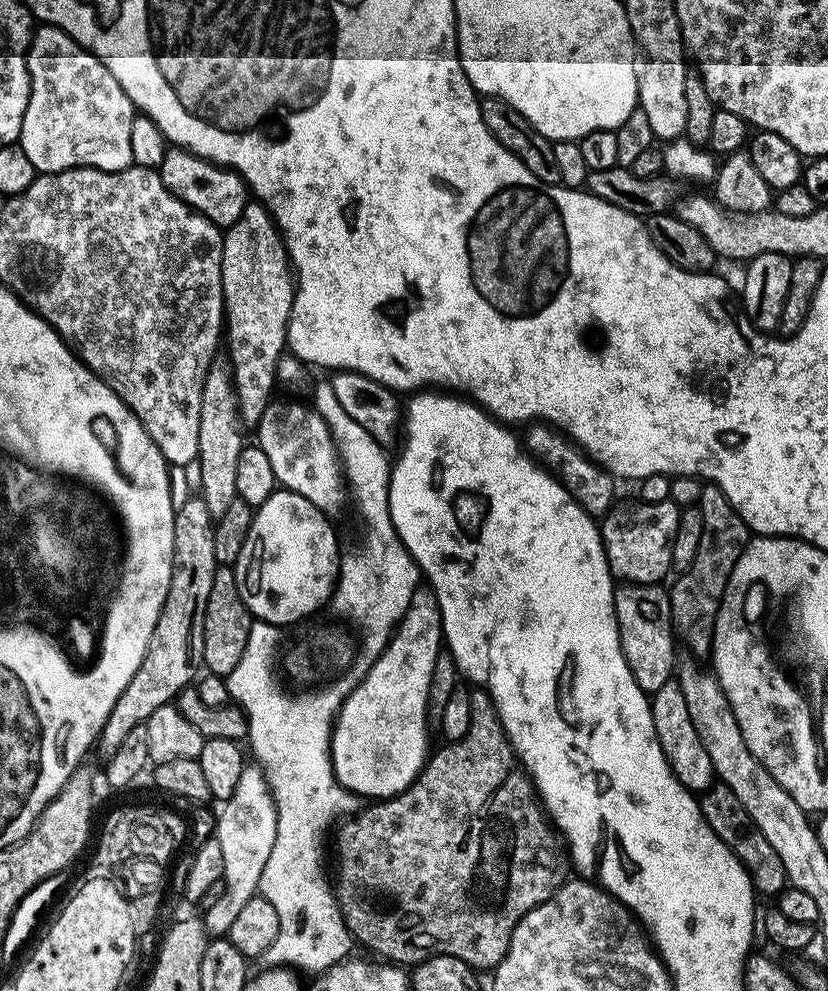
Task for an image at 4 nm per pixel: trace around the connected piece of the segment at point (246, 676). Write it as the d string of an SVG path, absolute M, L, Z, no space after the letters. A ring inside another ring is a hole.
M258 622L253 625L251 637L246 638L246 650L242 650L238 666L234 666L230 673L230 696L247 715L246 740L252 743L255 763L263 768L276 803L276 837L270 858L266 858L266 870L262 870L258 892L266 897L278 913L278 938L274 938L274 943L270 950L264 952L262 960L268 966L287 966L292 970L301 968L304 972L319 974L340 963L351 953L348 951L354 948L352 933L342 918L340 903L329 881L328 884L324 881L324 868L320 863L324 860L324 831L328 827L331 829L341 818L353 815L358 808L358 797L337 782L332 769L332 726L336 723L336 714L344 702L345 693L328 688L332 686L300 690L297 696L283 692L272 673L272 667L278 664L276 647L280 644L280 632L281 629L275 624Z

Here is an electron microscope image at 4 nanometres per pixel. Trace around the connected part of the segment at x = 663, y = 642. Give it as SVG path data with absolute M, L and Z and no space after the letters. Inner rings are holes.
M627 582L621 583L614 592L618 638L622 646L622 654L626 658L626 666L630 666L630 674L634 674L634 682L638 682L641 690L649 694L666 686L666 682L673 679L678 667L678 659L676 660L678 637L672 626L672 603L668 594L669 589L660 584L629 584Z

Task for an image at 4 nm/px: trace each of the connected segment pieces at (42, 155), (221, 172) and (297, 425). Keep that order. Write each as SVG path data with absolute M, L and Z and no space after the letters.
M40 26L32 33L32 42L28 45L28 73L30 74L30 102L26 106L26 114L22 118L22 130L18 147L23 150L37 173L47 174L49 172L65 172L71 168L97 168L103 172L121 172L123 168L132 164L132 155L130 154L130 122L134 115L132 99L126 94L126 90L122 90L122 86L118 86L118 78L114 78L114 74L110 74L110 70L106 70L103 62L92 52L88 52L83 48L77 40L70 38L64 32L64 29L55 26Z
M169 146L158 171L170 194L187 204L192 211L202 213L221 230L226 230L234 222L238 222L242 210L250 203L250 189L233 168L224 168L213 160L203 160L201 156L195 156L184 148Z
M282 399L269 402L262 418L254 425L255 443L266 450L266 458L270 458L281 489L302 494L302 498L314 502L326 514L333 514L343 506L344 500L346 504L346 481L336 443L315 407L308 405L307 408L304 404L291 404L291 399Z

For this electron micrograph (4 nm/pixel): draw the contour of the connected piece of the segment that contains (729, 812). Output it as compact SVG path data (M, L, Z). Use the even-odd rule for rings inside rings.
M716 782L699 797L699 801L702 814L706 822L710 822L714 834L718 834L718 838L722 838L722 842L726 842L726 846L730 846L732 853L744 863L745 870L752 878L753 889L761 897L762 895L779 897L788 884L788 875L782 866L782 858L774 854L774 846L770 846L770 842L766 842L766 837L762 835L762 830L754 826L754 818L746 814L734 790L730 790L724 783Z

